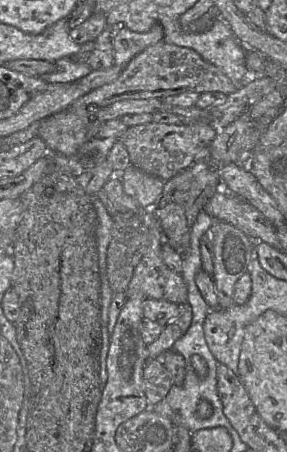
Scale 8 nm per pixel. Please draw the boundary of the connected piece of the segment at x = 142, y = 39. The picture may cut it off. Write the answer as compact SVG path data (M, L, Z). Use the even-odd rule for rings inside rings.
M154 24L147 32L134 32L126 27L106 28L96 39L97 49L112 49L114 65L125 67L138 53L151 45L162 42L164 31Z

